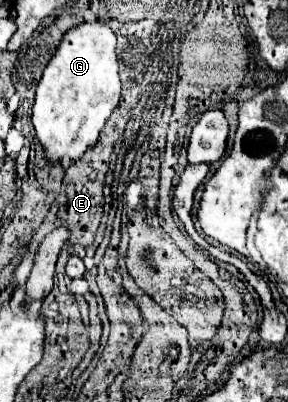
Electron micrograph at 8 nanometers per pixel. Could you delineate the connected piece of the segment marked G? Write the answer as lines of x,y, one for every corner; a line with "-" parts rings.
84,21
68,29
42,71
32,109
36,137
44,145
46,157
50,161
60,161
62,157
82,157
84,151
98,141
98,135
106,119
118,107
118,101
120,79
114,31
100,21

